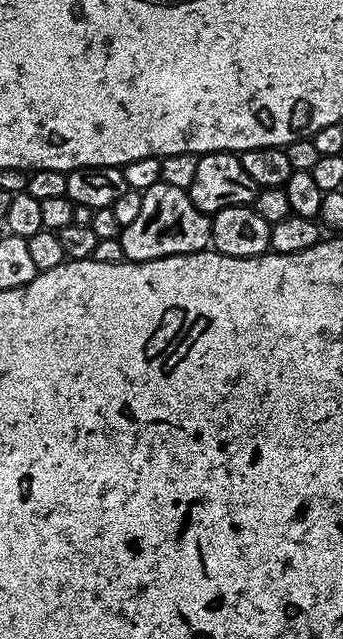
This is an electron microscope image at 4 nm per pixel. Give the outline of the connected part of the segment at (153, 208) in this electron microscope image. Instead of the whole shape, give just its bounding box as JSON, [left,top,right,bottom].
[118,180,211,262]

